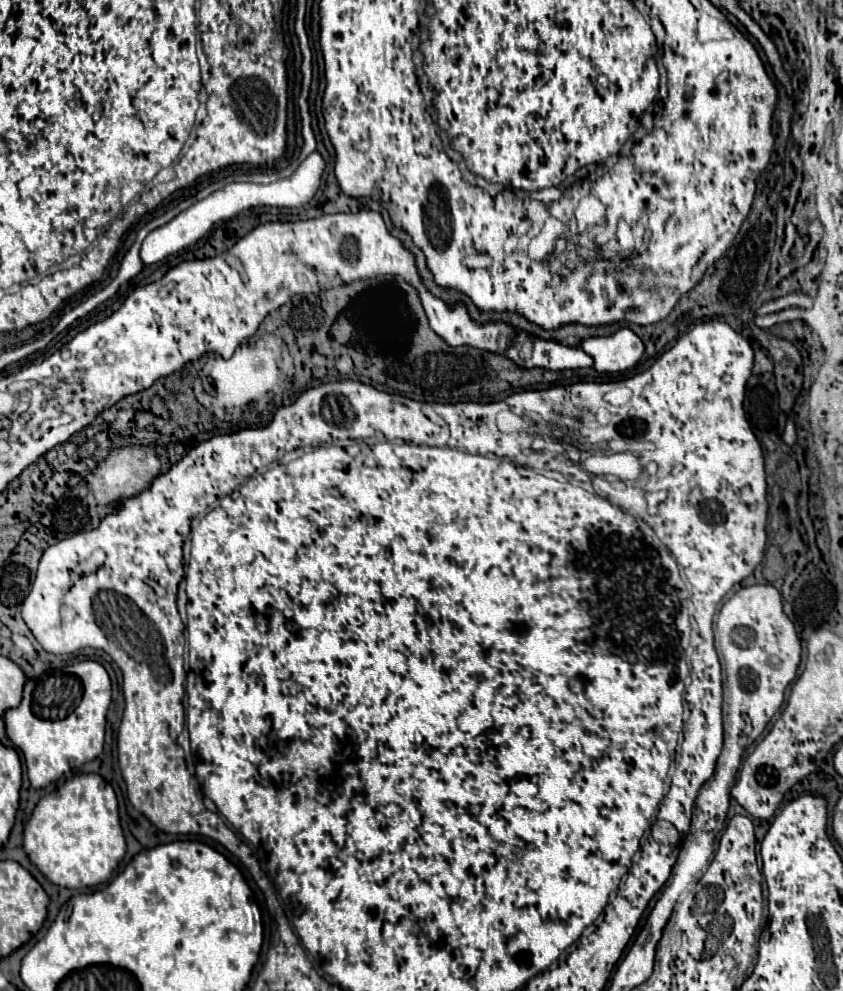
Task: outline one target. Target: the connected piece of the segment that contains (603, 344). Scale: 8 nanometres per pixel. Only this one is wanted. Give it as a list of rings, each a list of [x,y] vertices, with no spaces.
[[[621,327],[607,337],[587,337],[579,343],[579,347],[595,359],[593,367],[601,373],[631,369],[645,349],[641,337],[629,327]]]

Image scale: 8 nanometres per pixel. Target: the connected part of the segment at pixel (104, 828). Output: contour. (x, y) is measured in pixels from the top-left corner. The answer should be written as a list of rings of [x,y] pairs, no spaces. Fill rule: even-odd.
[[[81,773],[45,795],[25,825],[23,849],[31,863],[55,885],[83,889],[107,883],[125,855],[113,787],[101,775]]]

